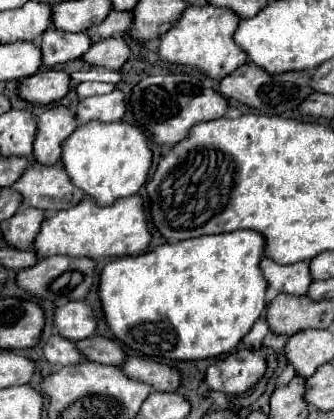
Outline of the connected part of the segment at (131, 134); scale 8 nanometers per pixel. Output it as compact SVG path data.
M89 122L77 128L65 142L61 152L61 162L71 182L93 198L99 206L109 206L119 198L127 198L139 192L145 184L151 168L151 148L143 128L129 126L123 122L101 124Z

